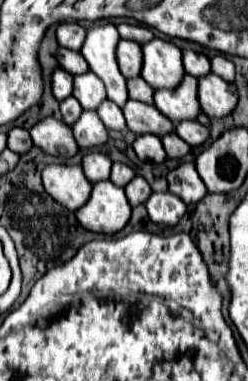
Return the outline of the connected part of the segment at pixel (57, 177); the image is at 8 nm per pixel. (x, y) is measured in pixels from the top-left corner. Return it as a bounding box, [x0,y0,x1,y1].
[43,165,91,211]

